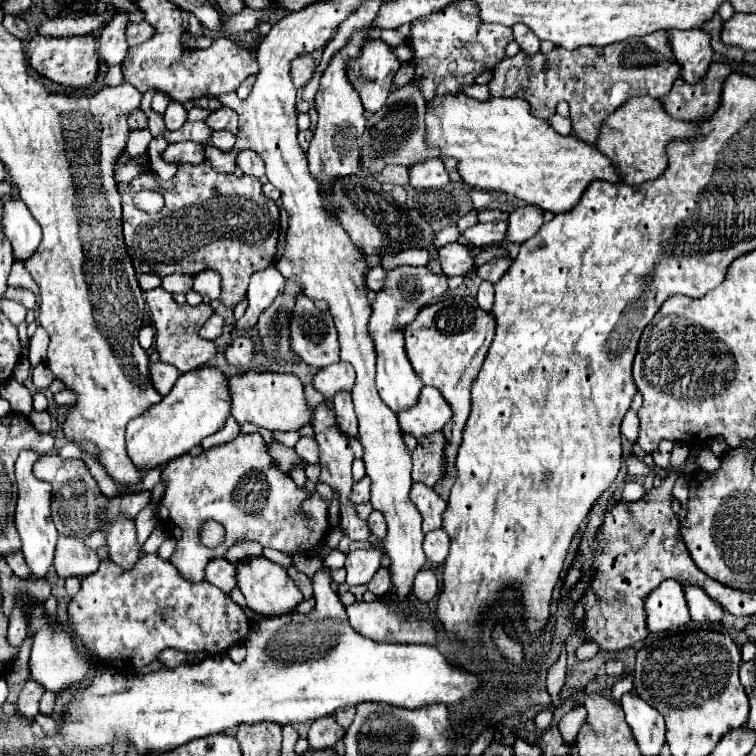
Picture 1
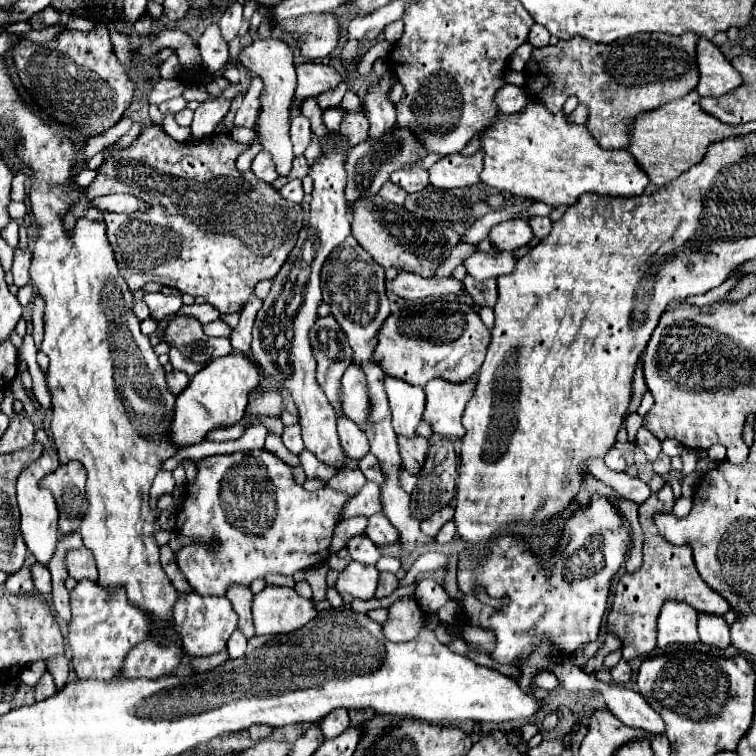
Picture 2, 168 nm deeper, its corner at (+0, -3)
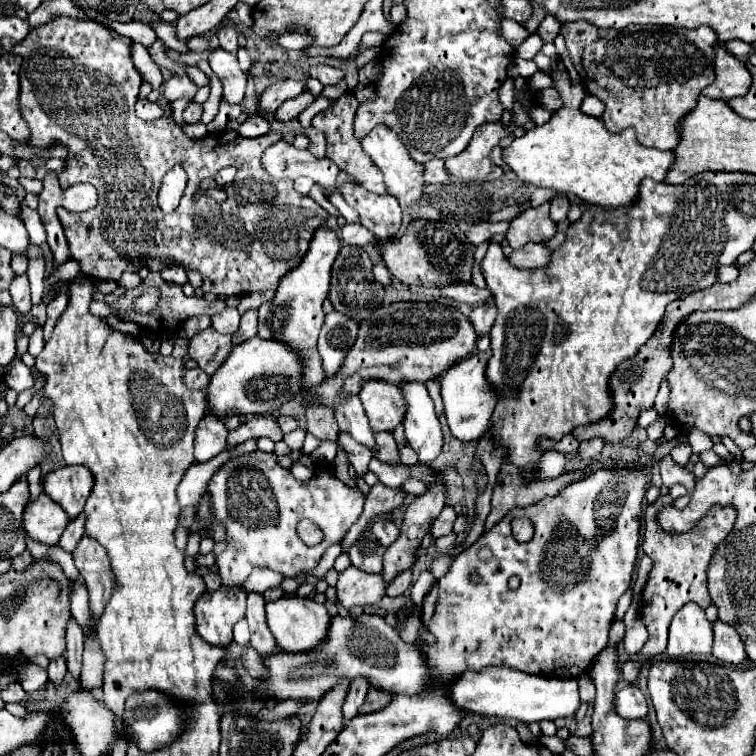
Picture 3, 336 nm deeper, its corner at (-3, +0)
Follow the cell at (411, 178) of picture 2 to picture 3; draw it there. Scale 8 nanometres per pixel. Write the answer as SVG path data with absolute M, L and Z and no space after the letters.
M432 159L428 163L424 163L424 183L446 183L448 181L448 173L444 171L444 161L442 159Z

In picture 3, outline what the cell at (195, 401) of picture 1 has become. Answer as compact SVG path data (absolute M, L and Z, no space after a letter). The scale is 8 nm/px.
M248 339L236 345L222 367L206 385L206 403L216 419L232 415L272 415L300 391L302 365L290 347L264 339Z

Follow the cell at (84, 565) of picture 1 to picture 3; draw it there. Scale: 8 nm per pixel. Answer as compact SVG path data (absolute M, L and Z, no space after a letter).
M82 537L80 543L76 545L72 557L74 557L74 563L88 589L90 611L100 617L102 607L106 605L106 599L110 597L110 587L114 587L106 549L98 547L98 543L94 543L92 539Z

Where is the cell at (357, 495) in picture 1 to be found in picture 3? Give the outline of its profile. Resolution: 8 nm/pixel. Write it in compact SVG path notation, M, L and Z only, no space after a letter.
M376 483L374 487L370 487L368 495L366 495L366 503L364 503L364 511L360 515L360 519L354 523L354 527L346 533L346 539L344 539L344 551L360 537L362 529L368 527L370 519L376 517L376 515L386 515L390 513L392 509L396 509L402 501L404 501L404 491L400 489L392 489L392 487L386 487L384 483Z

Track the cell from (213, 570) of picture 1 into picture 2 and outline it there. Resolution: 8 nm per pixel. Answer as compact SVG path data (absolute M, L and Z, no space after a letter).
M233 586L227 590L227 598L233 604L233 610L239 616L239 630L247 636L253 638L255 636L255 628L253 628L253 618L251 618L251 598L253 592L245 586Z

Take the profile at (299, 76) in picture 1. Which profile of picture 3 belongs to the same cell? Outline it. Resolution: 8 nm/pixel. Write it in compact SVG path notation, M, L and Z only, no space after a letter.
M312 65L310 77L318 79L322 85L334 85L344 79L344 73L342 73L342 69L332 67L332 65Z

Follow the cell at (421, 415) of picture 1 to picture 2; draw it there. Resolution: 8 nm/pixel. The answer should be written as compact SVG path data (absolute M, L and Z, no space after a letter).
M477 374L471 382L443 382L443 378L433 378L423 388L427 394L427 406L423 420L431 424L433 432L447 438L463 438L465 428L461 424L461 416L467 400L475 390Z

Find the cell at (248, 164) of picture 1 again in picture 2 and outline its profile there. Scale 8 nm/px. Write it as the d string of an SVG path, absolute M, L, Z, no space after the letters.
M261 150L261 152L255 156L251 168L253 168L255 176L261 178L261 180L267 182L267 184L273 184L273 182L279 178L279 174L275 174L275 162L271 162L271 154L267 154L265 150Z

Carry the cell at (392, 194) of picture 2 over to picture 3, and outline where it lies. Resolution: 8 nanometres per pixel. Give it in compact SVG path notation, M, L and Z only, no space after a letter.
M344 93L342 97L336 99L334 107L332 109L326 109L318 115L314 115L312 119L312 125L316 129L320 129L324 135L326 135L326 141L328 141L328 149L326 149L326 157L330 161L334 161L342 171L346 171L350 177L354 177L356 181L360 181L368 191L376 193L376 195L386 195L388 189L384 185L384 179L382 179L382 171L378 171L378 167L372 163L372 159L362 151L360 147L360 141L354 137L354 115L358 111L358 101L356 97L352 97L352 93Z

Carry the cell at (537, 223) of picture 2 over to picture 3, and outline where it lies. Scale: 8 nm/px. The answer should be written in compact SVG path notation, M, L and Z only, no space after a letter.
M556 197L554 203L550 203L550 219L552 219L554 223L566 219L568 207L570 207L570 203L568 203L564 197Z

